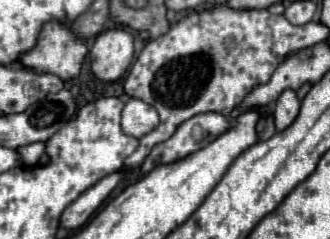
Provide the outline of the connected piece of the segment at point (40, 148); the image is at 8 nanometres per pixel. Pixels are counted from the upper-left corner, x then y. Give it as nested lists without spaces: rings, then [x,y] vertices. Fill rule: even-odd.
[[[40,142],[40,144],[28,144],[28,146],[20,148],[20,154],[24,156],[24,164],[28,164],[28,166],[38,164],[38,160],[40,160],[40,156],[44,152],[46,152],[46,144],[44,142]]]

